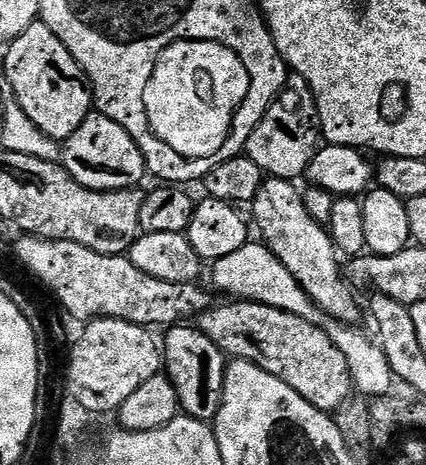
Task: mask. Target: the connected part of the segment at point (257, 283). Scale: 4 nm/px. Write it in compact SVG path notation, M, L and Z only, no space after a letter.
M260 242L245 243L243 249L235 249L235 253L216 260L212 267L213 283L219 290L229 294L226 296L236 297L241 301L262 303L268 307L299 316L301 319L321 327L330 342L336 345L341 356L344 357L347 374L358 394L364 395L368 399L376 399L386 396L391 391L389 389L393 385L393 378L381 347L370 338L368 340L363 334L355 331L357 329L354 326L340 323L317 310L310 301L309 295L291 277L291 273L288 273L286 267L278 262L277 258Z

